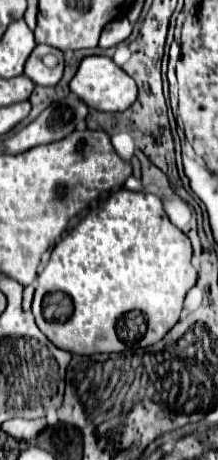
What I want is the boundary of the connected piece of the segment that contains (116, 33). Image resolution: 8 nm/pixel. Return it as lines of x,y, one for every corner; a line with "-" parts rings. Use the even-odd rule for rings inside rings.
120,16
120,18
112,20
112,22
102,30
100,48
118,46
118,44
122,44
130,34
132,34
132,24
130,24
130,20
128,20
126,16

